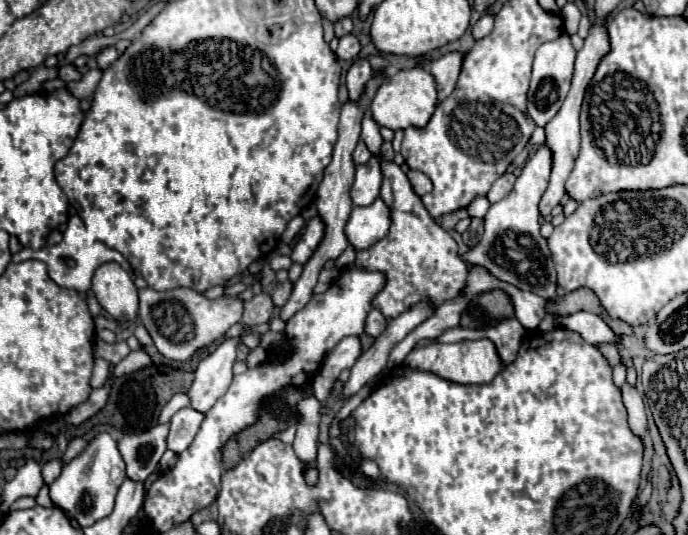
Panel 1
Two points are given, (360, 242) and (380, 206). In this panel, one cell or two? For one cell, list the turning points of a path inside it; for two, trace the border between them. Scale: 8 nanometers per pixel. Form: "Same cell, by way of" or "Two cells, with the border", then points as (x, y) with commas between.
Same cell, by way of (370, 231)

